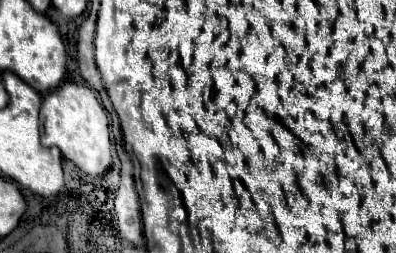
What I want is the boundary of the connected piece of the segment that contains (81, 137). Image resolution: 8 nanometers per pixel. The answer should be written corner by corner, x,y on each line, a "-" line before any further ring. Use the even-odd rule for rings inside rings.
64,81
60,87
50,91
50,95
44,95
40,121
42,121
42,145
44,147
56,145
66,159
74,161
86,173
104,175
106,169
112,165
108,113
88,85

